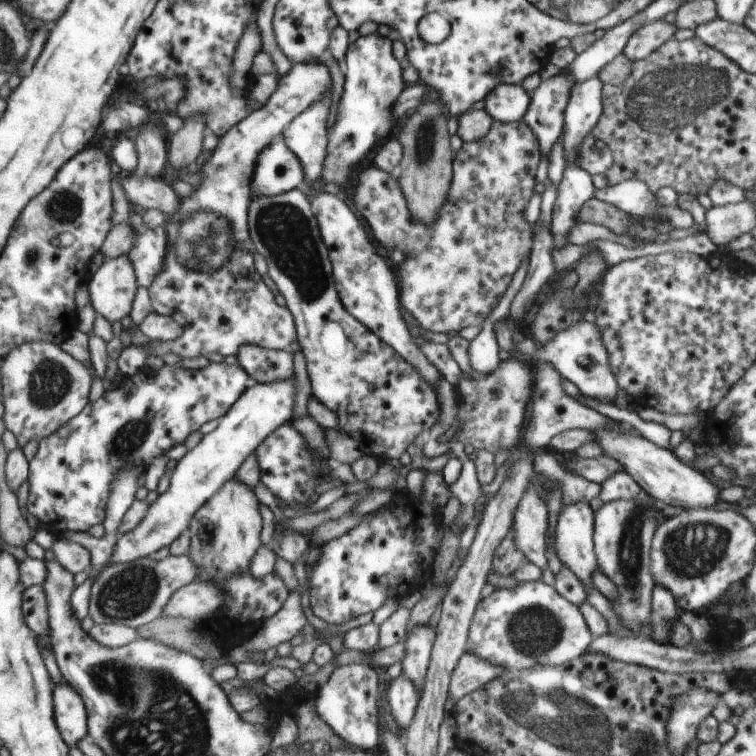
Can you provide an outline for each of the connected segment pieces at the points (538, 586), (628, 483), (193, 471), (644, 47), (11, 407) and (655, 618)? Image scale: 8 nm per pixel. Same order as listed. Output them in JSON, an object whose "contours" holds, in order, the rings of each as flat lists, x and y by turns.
{"contours":[[[543,581,520,582,512,590,489,589,477,604,468,638,468,653,509,671,533,670,536,666,557,667,561,662,574,662,594,642,579,606,568,602]],[[625,471,616,472,601,484,600,498,605,502,613,500,636,500,644,502,649,495,638,486,638,483]],[[294,379,278,380,278,382,272,382,272,384,258,383,249,388,239,402,231,408,231,411,221,418,219,427,207,434,200,446,189,451,177,464,171,478,170,488,159,495,158,499,151,505,150,510,148,510,146,518,134,530,122,533,120,540,116,544,116,550,114,550,114,558,106,568,114,566,114,564,134,563,135,560,152,556,156,552,160,552,162,548,172,546,184,533,189,532,197,512,206,506,210,499,214,499,227,486,227,483,239,477,244,462,259,450,260,445,264,440,270,438,272,432,278,430,283,424,292,421,294,396,296,396,296,382,294,382]],[[665,19,645,24,628,39,622,54,631,61,644,60,659,46,672,40,677,29]],[[38,340,15,348,3,361,4,422,18,439,19,448,24,448,30,440,40,443,55,435,92,403,90,398,95,381,92,370,66,352,62,345,50,340]],[[656,584,654,602,652,603,652,638,660,644,666,644,670,640,672,624,678,620,681,611,672,592,664,586]]]}

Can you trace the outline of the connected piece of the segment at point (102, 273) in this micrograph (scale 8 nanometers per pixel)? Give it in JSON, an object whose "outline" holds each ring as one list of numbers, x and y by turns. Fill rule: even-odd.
{"outline":[[131,254,107,259,89,283,96,310,111,324,132,314,141,285]]}

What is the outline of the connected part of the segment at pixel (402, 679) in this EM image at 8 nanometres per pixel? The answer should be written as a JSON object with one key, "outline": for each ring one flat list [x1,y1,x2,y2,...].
{"outline":[[401,674,388,688,385,702,390,706,392,718,396,720,402,733,414,722,420,698,419,688,412,684,410,678]]}

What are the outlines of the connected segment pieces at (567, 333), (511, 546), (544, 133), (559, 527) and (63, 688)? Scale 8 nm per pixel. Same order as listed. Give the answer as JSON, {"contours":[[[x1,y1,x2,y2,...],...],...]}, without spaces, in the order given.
{"contours":[[[583,319,579,323,572,324,570,328,559,331,559,334,550,343,544,344,537,350,535,359,538,362,552,364,563,378,577,386,584,397,595,398,603,403,613,403,616,396,622,393,612,374,608,350,602,342,600,330,594,320]],[[511,529,500,546,494,550,491,573,500,576,512,576,518,568,529,563,527,555,516,545,516,530]],[[566,71,542,81,530,94,531,103,523,120,539,138,539,148,548,158,552,146,564,128,564,109,570,100,574,80,566,78]],[[586,500,568,504,568,506,563,504,555,528,555,553,563,566,572,570,585,588,592,588,592,574,599,570,599,561,595,553,595,532,593,531,594,513]],[[64,682,55,687,56,720,73,749,89,735,91,712,87,701,72,684]]]}

